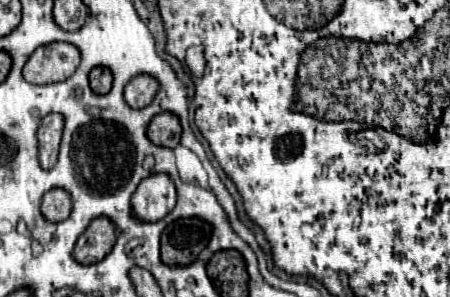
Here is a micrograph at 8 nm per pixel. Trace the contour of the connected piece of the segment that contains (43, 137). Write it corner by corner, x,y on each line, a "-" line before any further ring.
48,114
46,118
42,118
42,124
36,136
38,136
40,166
44,170
50,170
56,164
58,144
62,138
62,126
64,126
64,118
60,114

